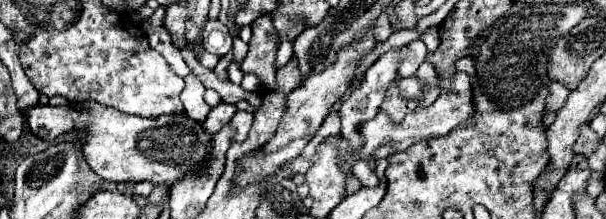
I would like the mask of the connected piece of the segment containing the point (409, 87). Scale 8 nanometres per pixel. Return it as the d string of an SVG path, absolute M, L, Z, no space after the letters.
M406 77L406 79L398 79L398 87L402 87L402 95L410 95L416 97L418 101L422 101L422 87L424 83L416 77Z

